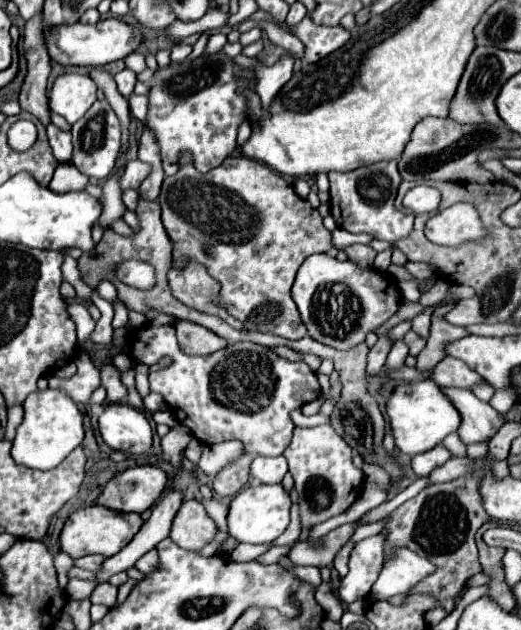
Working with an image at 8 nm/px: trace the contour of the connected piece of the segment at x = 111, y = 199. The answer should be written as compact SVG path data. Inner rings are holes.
M122 167L114 175L110 175L106 179L106 183L102 185L102 197L100 197L100 201L104 205L104 211L100 215L100 227L102 229L108 229L110 223L122 219L122 215L126 211L126 205L122 203L120 181L118 181L120 179L120 173L122 173Z

